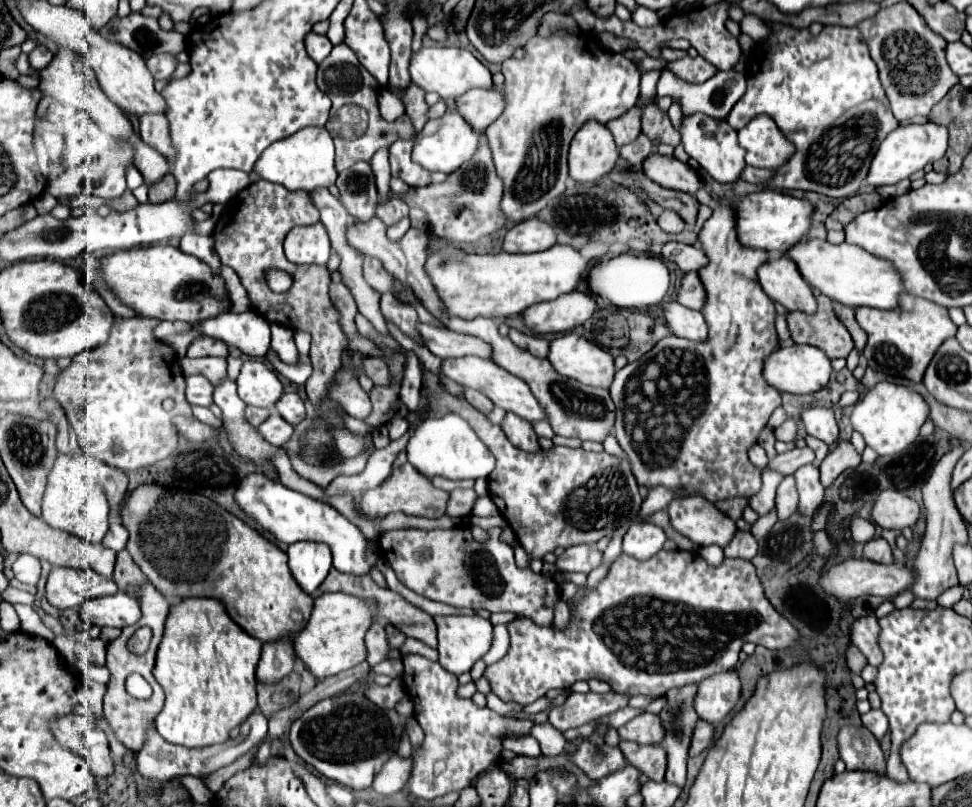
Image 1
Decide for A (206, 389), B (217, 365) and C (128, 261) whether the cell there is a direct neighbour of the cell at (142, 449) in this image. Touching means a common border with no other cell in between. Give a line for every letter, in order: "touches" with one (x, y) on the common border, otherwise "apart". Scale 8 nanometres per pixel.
A: touches (184, 392)
B: touches (181, 368)
C: touches (150, 317)

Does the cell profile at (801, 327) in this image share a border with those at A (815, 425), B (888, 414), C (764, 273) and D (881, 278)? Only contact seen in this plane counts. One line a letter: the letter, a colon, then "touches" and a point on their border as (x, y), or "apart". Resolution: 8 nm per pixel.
A: apart
B: apart
C: touches (804, 311)
D: touches (825, 295)

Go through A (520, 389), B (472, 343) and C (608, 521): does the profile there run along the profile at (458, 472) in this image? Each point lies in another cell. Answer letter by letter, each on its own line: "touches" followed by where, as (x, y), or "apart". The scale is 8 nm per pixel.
A: apart
B: apart
C: touches (475, 433)

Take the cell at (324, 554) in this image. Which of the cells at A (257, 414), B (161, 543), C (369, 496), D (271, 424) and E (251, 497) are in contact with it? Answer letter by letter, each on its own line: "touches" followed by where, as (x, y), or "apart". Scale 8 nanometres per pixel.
A: apart
B: touches (295, 579)
C: apart
D: apart
E: touches (320, 544)

